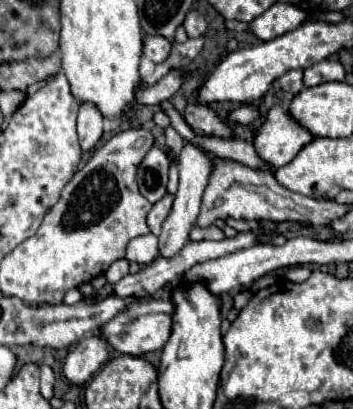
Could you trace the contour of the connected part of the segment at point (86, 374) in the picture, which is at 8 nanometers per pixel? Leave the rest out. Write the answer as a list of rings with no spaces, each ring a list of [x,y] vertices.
[[[96,333],[86,335],[78,341],[78,345],[68,353],[62,373],[64,377],[74,383],[82,385],[86,383],[104,363],[108,361],[108,345],[106,341]]]

